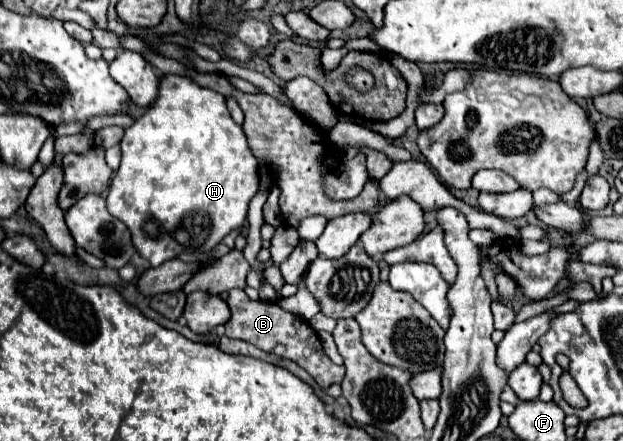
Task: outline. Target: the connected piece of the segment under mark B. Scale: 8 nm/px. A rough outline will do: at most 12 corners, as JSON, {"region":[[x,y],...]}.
{"region":[[230,289],[226,337],[296,361],[320,387],[344,367],[304,319]]}

